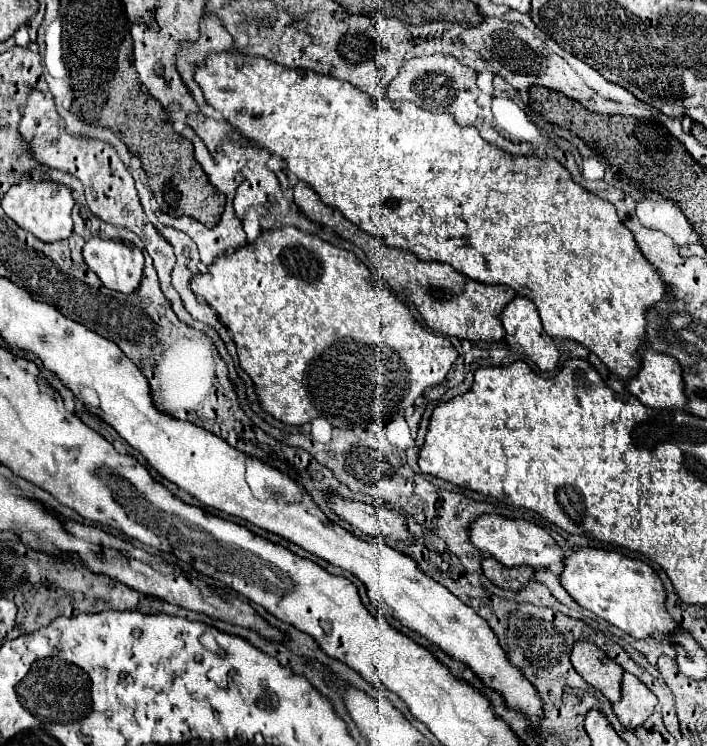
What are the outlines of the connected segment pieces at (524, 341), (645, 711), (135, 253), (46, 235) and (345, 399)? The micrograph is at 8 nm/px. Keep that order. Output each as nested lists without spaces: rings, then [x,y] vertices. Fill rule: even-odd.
[[[517,295],[505,305],[501,323],[505,329],[505,341],[513,351],[525,353],[541,371],[553,371],[557,367],[557,345],[543,331],[537,307],[531,299]]]
[[[625,673],[621,681],[621,699],[613,705],[613,713],[627,729],[637,729],[655,709],[657,697],[635,677]]]
[[[93,237],[85,243],[83,257],[89,269],[107,289],[119,293],[131,293],[139,289],[145,263],[139,247],[129,247],[123,241]]]
[[[21,181],[19,185],[13,185],[1,199],[1,207],[21,229],[33,233],[37,239],[45,243],[63,241],[73,233],[73,221],[71,221],[71,209],[75,201],[71,195],[71,189],[53,181]]]
[[[279,227],[273,231],[261,233],[255,243],[249,243],[249,245],[237,249],[235,253],[217,259],[213,265],[209,265],[207,273],[195,275],[191,283],[193,283],[193,293],[201,295],[211,307],[215,307],[221,323],[233,333],[233,341],[237,345],[237,355],[239,355],[239,365],[253,379],[259,405],[263,407],[265,413],[269,413],[271,417],[275,417],[277,421],[281,421],[285,425],[303,425],[315,417],[325,417],[333,427],[341,427],[341,429],[355,427],[359,423],[373,423],[373,421],[387,425],[389,421],[393,421],[393,417],[403,415],[405,409],[411,407],[415,403],[415,399],[419,395],[423,395],[423,391],[427,387],[443,383],[447,371],[451,369],[451,365],[457,359],[457,349],[453,347],[453,343],[449,339],[443,339],[443,335],[433,335],[433,333],[425,331],[413,319],[409,309],[403,303],[399,303],[397,299],[393,299],[393,293],[389,289],[379,289],[379,287],[371,285],[369,269],[351,251],[333,247],[331,243],[325,243],[319,237],[307,235],[295,227]]]

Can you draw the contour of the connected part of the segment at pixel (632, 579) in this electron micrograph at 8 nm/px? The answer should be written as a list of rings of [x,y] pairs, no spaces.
[[[573,547],[573,551],[563,559],[559,583],[583,609],[593,611],[597,617],[635,639],[651,637],[653,633],[671,635],[675,631],[675,621],[665,609],[663,583],[655,571],[639,559],[595,547]]]

